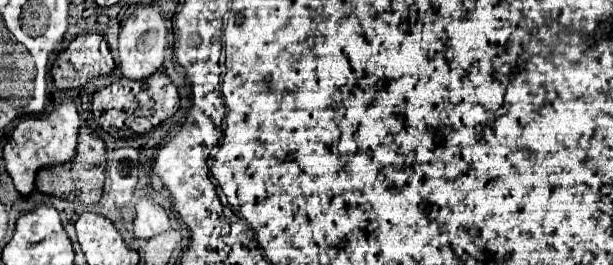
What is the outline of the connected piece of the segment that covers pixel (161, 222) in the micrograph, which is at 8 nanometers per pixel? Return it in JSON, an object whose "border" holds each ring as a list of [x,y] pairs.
{"border":[[[142,197],[136,203],[136,219],[134,219],[134,237],[140,241],[148,241],[170,229],[170,219],[166,211],[156,205],[152,199]]]}

